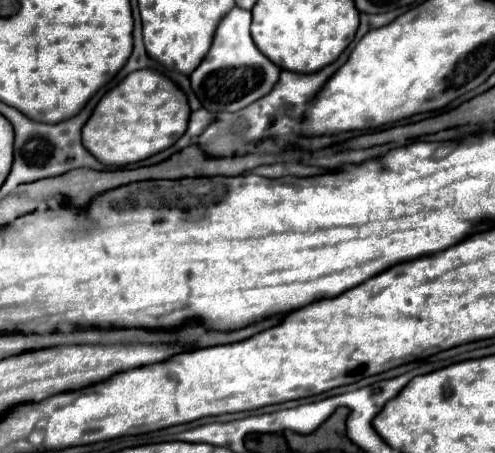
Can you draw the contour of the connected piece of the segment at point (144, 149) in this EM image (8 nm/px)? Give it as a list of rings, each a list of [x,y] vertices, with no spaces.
[[[151,68],[135,70],[103,94],[83,126],[83,146],[103,164],[135,164],[173,146],[185,134],[189,114],[187,94],[171,78]]]

